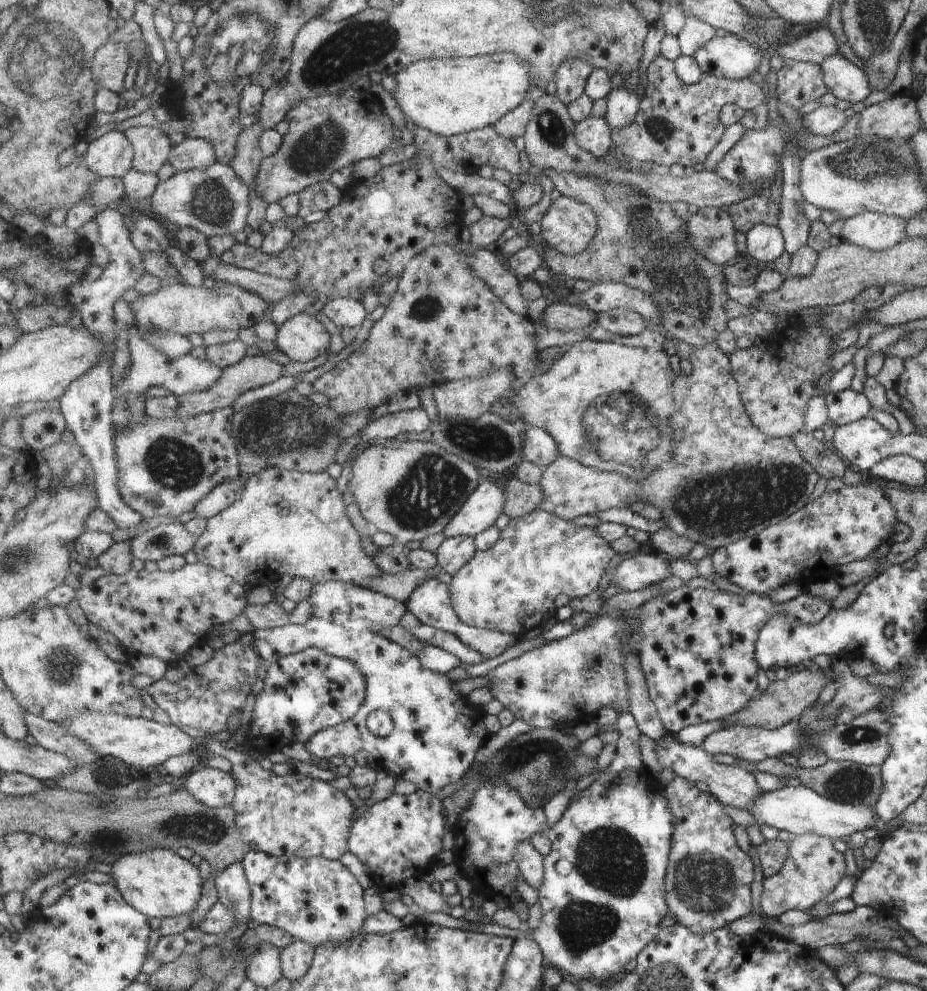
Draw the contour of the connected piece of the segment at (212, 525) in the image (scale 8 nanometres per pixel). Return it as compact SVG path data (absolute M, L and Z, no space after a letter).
M268 468L261 475L246 477L241 498L227 510L208 519L194 552L197 562L224 571L244 587L275 582L284 575L290 575L292 579L307 578L314 585L343 581L365 587L383 573L373 556L365 552L361 535L347 516L347 504L343 502L340 486L328 471L302 473Z

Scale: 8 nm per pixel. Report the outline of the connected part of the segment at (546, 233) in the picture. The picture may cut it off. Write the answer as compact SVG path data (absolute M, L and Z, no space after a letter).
M561 195L551 202L540 224L542 246L551 246L565 256L575 256L575 254L585 252L600 233L600 222L597 219L596 211L587 202L579 202L577 198L569 196Z

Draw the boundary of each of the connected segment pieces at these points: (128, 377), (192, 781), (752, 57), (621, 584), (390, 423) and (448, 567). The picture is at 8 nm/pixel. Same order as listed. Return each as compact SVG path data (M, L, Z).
M133 324L129 328L129 348L131 352L131 368L125 374L125 378L119 382L117 387L118 396L142 396L155 386L161 386L165 390L169 390L171 395L175 395L179 399L183 399L184 395L191 393L203 392L209 390L211 386L215 386L219 382L224 369L215 366L208 358L201 360L195 358L191 354L182 356L178 359L171 359L168 355L163 354L161 350L151 346L145 338L141 338L141 332L137 324Z
M202 767L185 780L185 788L209 808L229 806L236 797L236 780L227 770Z
M736 35L713 37L695 54L697 66L705 75L715 78L747 79L757 70L763 54Z
M643 550L624 557L615 568L609 583L615 584L620 592L641 590L673 576L669 566L670 558L663 559L659 553L646 554Z
M421 406L408 411L386 414L375 419L359 434L359 444L398 438L401 434L419 434L431 426L429 414Z
M458 536L444 539L435 553L441 570L455 575L473 560L477 550L474 537Z

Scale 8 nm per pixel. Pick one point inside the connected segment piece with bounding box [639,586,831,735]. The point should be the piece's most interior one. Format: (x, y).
(696, 654)

